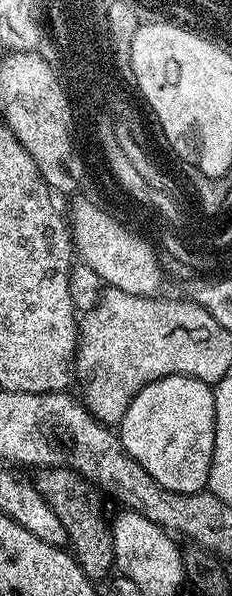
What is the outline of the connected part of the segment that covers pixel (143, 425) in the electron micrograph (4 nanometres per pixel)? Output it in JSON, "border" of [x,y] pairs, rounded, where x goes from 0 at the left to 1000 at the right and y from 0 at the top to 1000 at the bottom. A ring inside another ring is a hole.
{"border":[[[741,628],[608,653],[517,705],[513,733],[539,757],[690,815],[759,829],[853,827],[901,805],[927,752],[918,653],[853,634]]]}

